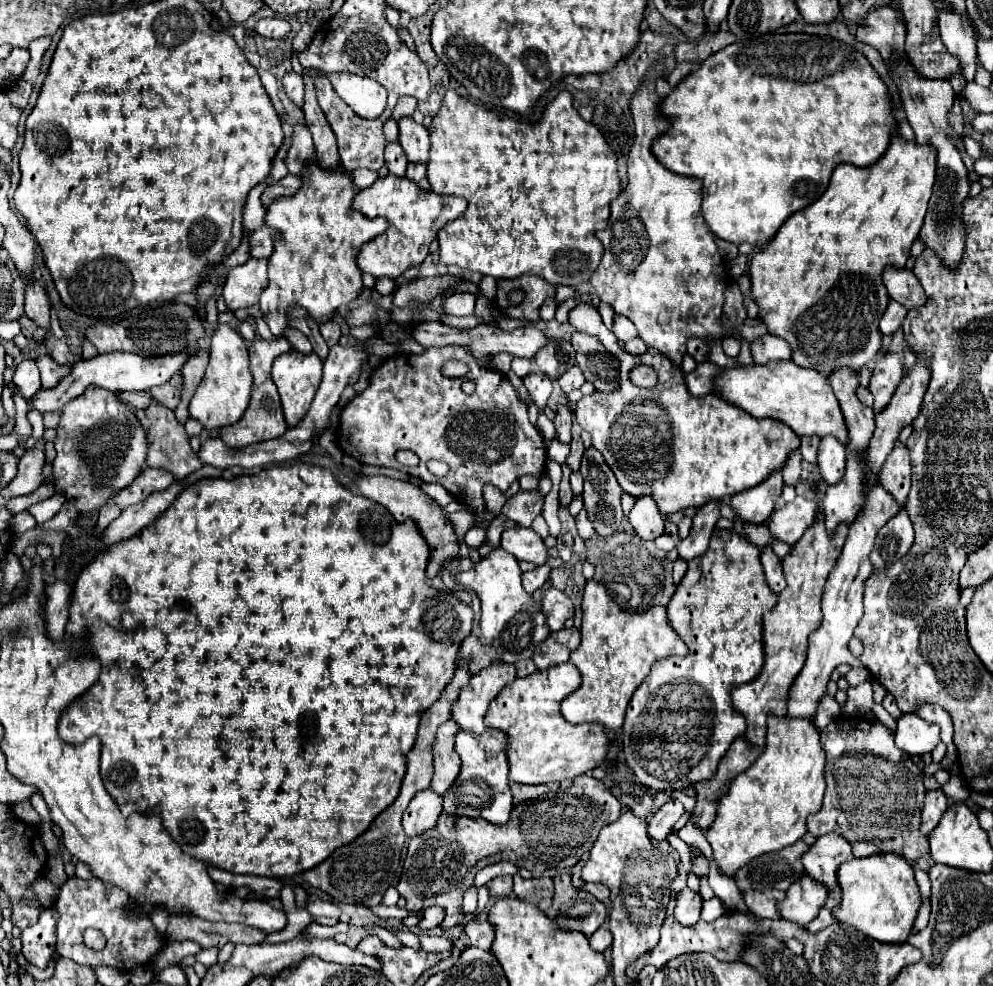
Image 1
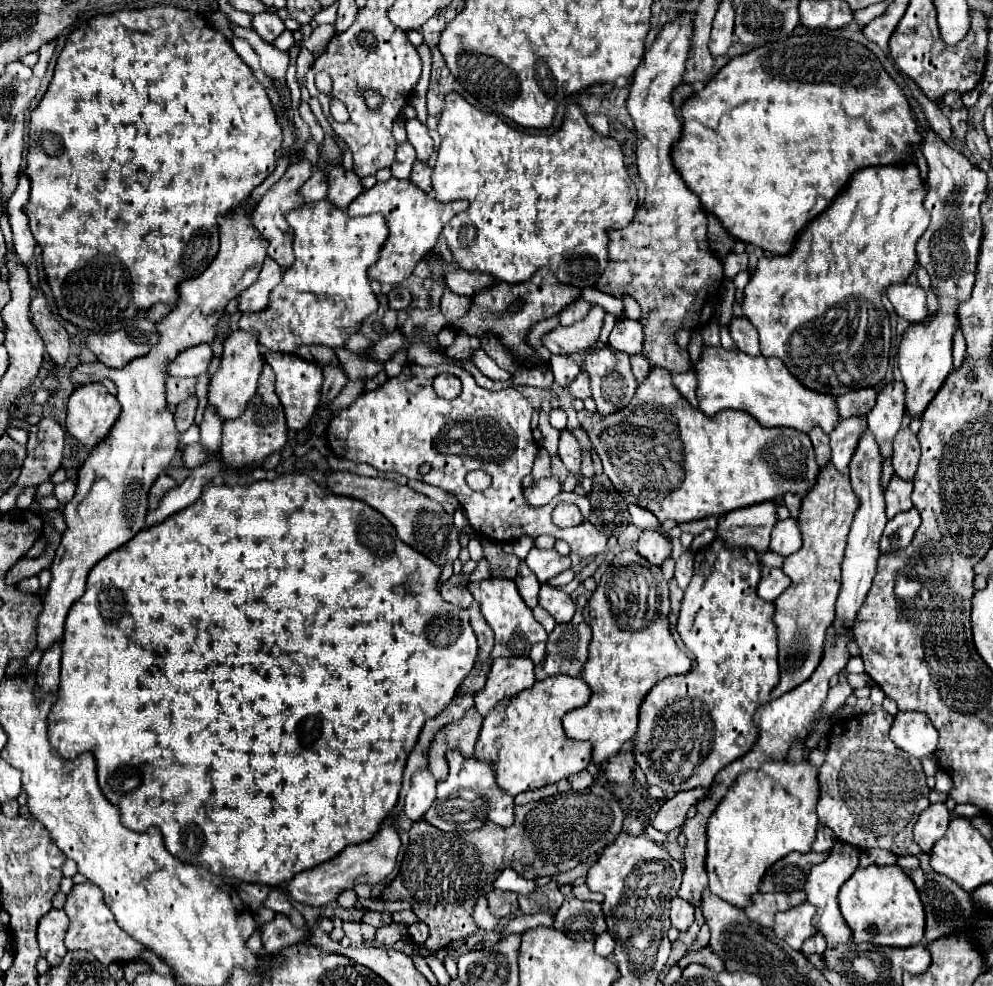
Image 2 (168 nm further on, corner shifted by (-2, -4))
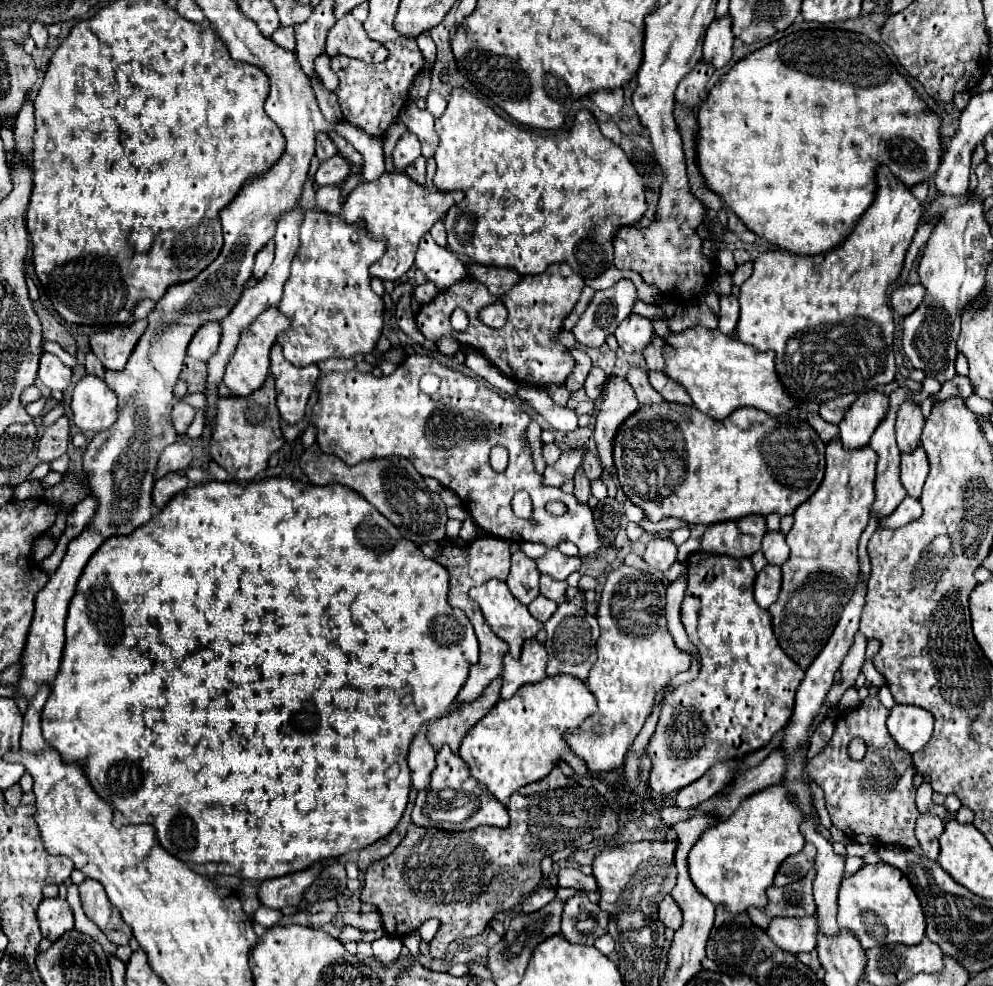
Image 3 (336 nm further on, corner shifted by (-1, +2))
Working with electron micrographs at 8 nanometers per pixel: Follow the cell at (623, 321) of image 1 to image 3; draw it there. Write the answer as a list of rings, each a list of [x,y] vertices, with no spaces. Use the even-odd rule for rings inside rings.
[[[631,314],[629,318],[625,318],[615,330],[619,348],[627,354],[641,352],[651,342],[651,336],[653,336],[653,328],[649,318],[643,318],[637,314]]]

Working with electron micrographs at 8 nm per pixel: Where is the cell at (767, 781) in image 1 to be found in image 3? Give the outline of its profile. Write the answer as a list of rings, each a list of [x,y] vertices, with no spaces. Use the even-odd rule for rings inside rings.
[[[783,782],[745,796],[739,808],[727,820],[705,830],[689,852],[691,880],[713,904],[723,904],[735,914],[749,906],[763,908],[765,890],[773,884],[779,864],[805,846],[799,830],[805,816],[785,786]]]

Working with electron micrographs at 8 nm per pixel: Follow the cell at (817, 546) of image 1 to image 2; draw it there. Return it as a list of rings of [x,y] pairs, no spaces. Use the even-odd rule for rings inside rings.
[[[828,462],[816,480],[816,486],[800,504],[798,528],[802,532],[802,548],[784,560],[782,572],[792,580],[788,592],[776,602],[774,622],[778,628],[778,662],[780,662],[780,684],[774,688],[772,698],[800,686],[818,668],[824,654],[826,630],[834,620],[834,604],[840,592],[840,564],[844,558],[848,530],[858,510],[858,496],[850,486],[850,476],[834,470]]]

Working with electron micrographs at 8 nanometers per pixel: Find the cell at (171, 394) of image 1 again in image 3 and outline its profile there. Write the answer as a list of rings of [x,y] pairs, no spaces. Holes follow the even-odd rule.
[[[185,360],[179,382],[173,390],[175,398],[183,398],[193,392],[201,392],[205,388],[205,362],[201,360]]]

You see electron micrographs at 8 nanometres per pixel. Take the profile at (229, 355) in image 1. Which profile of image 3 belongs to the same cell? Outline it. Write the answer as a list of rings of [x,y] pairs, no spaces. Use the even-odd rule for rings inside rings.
[[[269,306],[257,320],[253,320],[249,324],[249,328],[245,332],[241,332],[237,352],[231,356],[231,360],[225,368],[225,376],[223,376],[223,382],[233,392],[233,396],[243,398],[261,388],[261,384],[265,382],[267,372],[269,372],[269,350],[275,342],[277,332],[283,332],[287,326],[289,326],[289,320],[285,320],[285,316],[281,316],[281,312],[277,312],[275,306]]]

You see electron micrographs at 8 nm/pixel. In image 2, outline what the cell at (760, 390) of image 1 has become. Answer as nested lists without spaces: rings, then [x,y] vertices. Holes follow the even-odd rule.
[[[706,346],[702,350],[700,360],[694,364],[694,372],[698,378],[696,388],[696,398],[700,402],[698,408],[706,416],[714,416],[720,410],[734,408],[752,414],[766,428],[786,426],[810,432],[814,426],[820,426],[826,434],[830,434],[838,424],[834,398],[798,386],[798,382],[794,382],[794,376],[786,370],[780,358],[748,356],[742,354],[740,350]]]

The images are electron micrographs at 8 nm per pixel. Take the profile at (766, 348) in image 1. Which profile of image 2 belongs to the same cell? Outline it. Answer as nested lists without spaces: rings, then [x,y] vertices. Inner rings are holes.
[[[732,318],[730,322],[730,336],[734,340],[734,344],[738,346],[738,350],[750,354],[750,356],[758,356],[760,354],[760,342],[758,342],[758,332],[754,330],[754,326],[746,320],[746,318]]]

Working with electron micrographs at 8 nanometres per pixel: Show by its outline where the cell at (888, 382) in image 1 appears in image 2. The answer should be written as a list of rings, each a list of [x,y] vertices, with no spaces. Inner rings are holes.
[[[900,380],[886,384],[878,394],[876,406],[868,414],[868,428],[878,442],[882,458],[892,458],[892,440],[900,430],[900,424],[906,412],[904,392],[906,390]]]

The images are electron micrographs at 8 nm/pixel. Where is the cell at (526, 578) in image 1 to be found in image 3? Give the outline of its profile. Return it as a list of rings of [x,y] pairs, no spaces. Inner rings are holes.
[[[517,550],[511,556],[511,572],[507,578],[507,586],[511,594],[525,606],[539,596],[539,574],[535,560],[531,560],[523,550]]]

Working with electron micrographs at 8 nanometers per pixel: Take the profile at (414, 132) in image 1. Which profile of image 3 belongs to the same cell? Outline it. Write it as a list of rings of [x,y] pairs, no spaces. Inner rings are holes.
[[[409,102],[403,112],[401,112],[401,122],[407,126],[409,132],[413,132],[419,142],[421,142],[421,148],[423,148],[423,156],[425,158],[431,158],[435,154],[435,148],[439,144],[439,136],[433,128],[433,122],[435,118],[431,116],[431,112],[427,110],[419,110],[415,106],[415,102]]]

